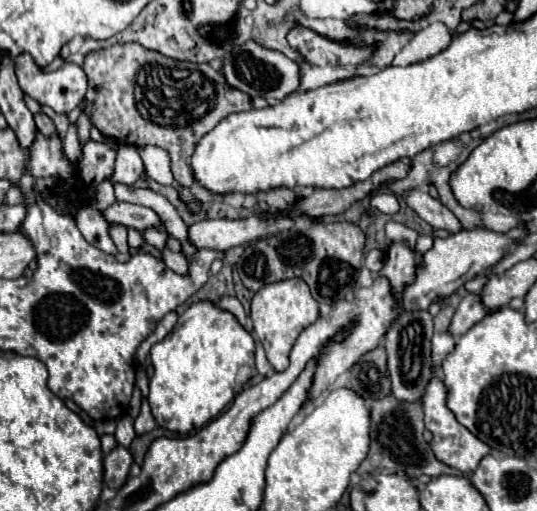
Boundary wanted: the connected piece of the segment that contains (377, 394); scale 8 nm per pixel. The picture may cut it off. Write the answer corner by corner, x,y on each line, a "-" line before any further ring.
375,348
367,352
355,366
351,376
351,390
365,398
367,402
381,400
391,392
391,380
387,376
385,352
383,348

